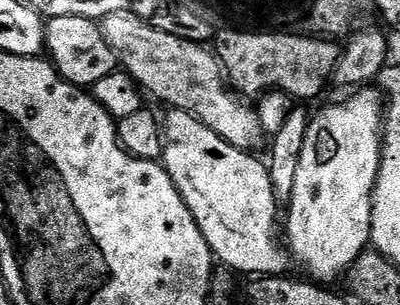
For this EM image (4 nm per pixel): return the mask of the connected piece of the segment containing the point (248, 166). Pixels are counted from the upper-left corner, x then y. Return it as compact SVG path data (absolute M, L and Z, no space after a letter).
M176 109L168 112L169 116L164 116L163 119L163 134L165 136L165 153L163 156L163 162L167 173L171 177L171 181L179 189L179 193L183 197L183 201L187 205L187 209L191 209L191 213L195 217L195 221L199 225L199 229L203 233L203 237L207 237L207 245L213 251L213 258L218 264L224 265L233 273L238 276L249 275L248 277L281 277L286 274L285 271L291 264L291 255L287 250L286 244L277 236L277 210L279 210L279 204L275 193L273 192L273 186L271 185L271 177L269 176L269 168L264 162L261 163L256 159L256 154L241 151L235 145L231 145L223 137L219 137L219 133L215 133L206 123L201 123L191 113L186 111L179 111Z

